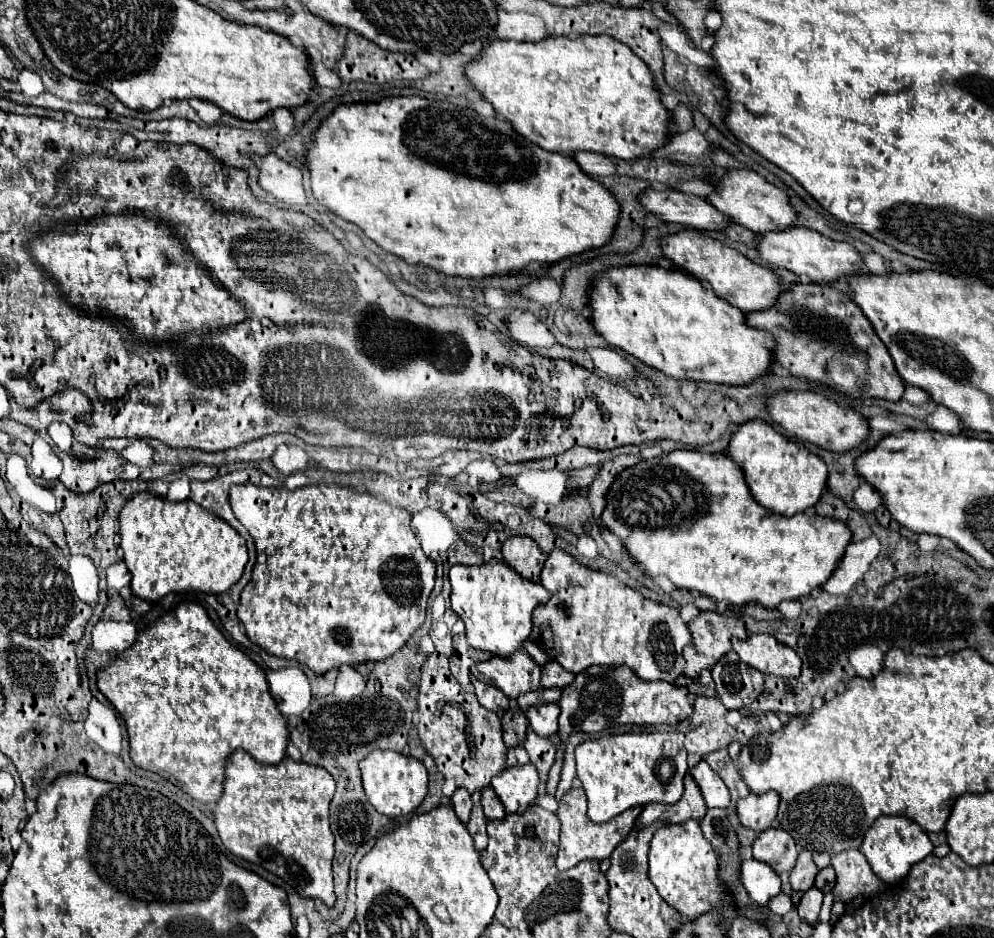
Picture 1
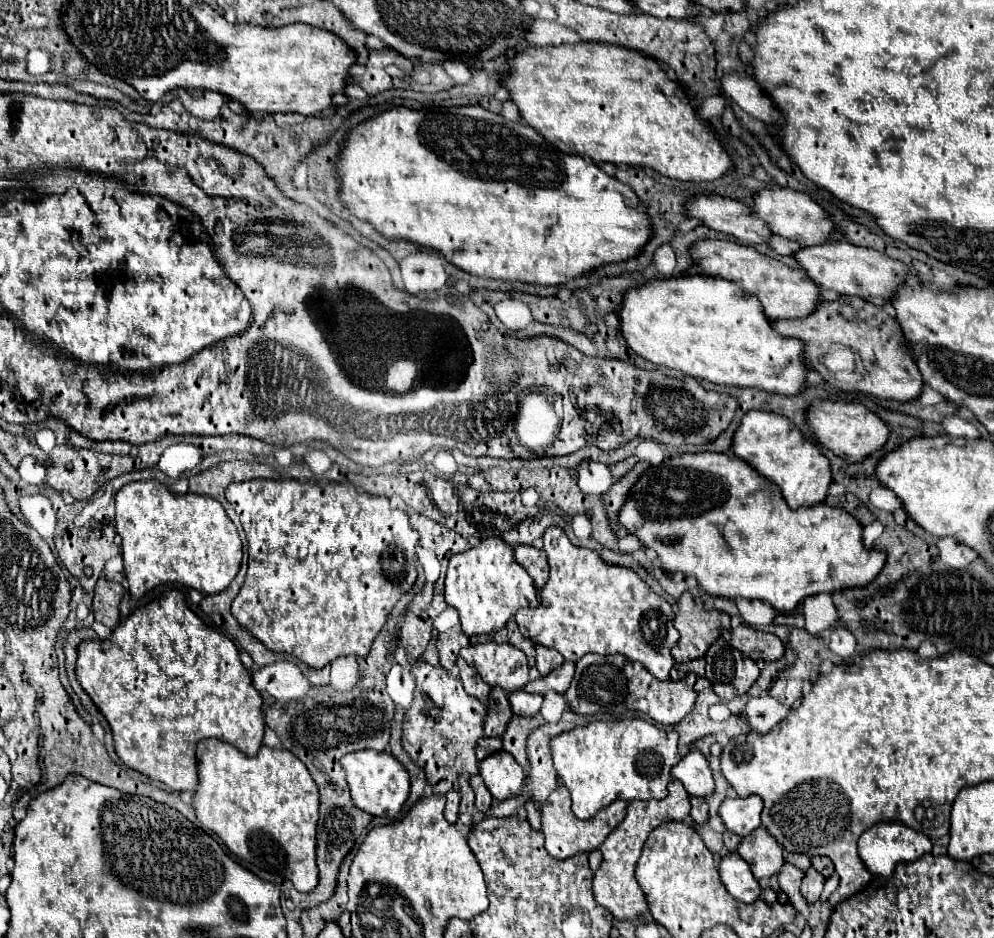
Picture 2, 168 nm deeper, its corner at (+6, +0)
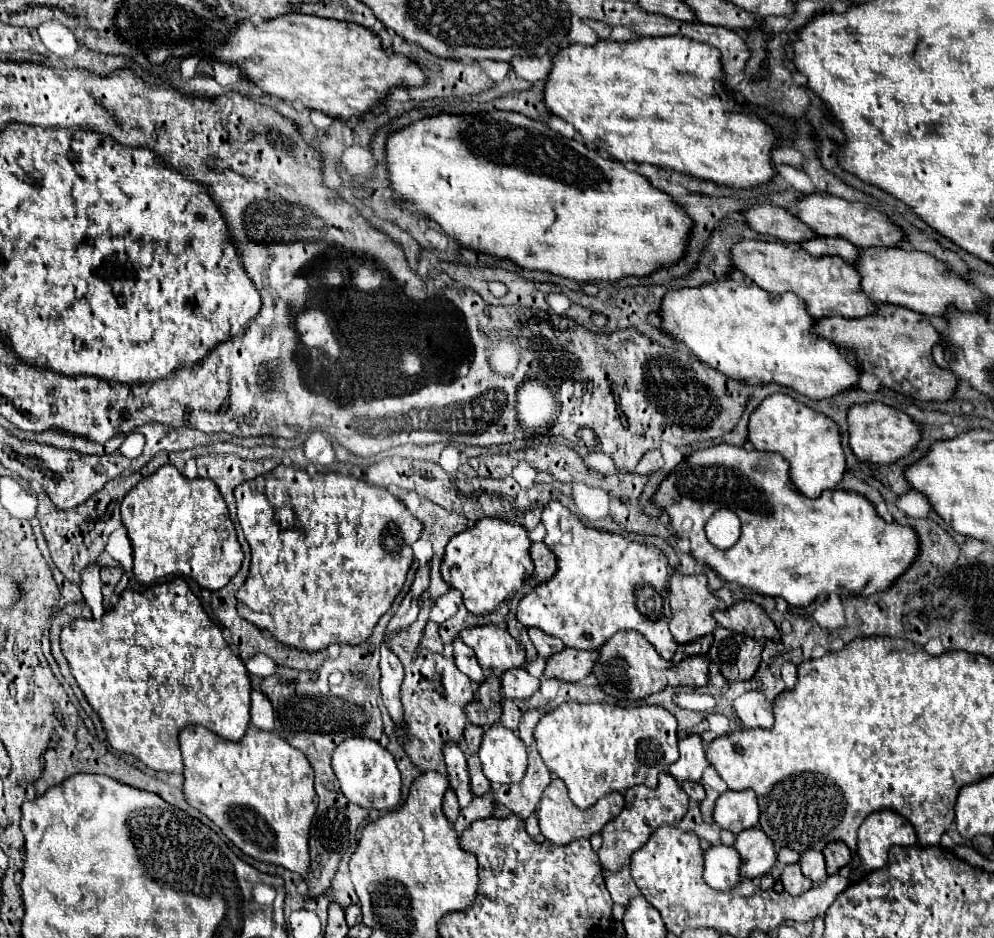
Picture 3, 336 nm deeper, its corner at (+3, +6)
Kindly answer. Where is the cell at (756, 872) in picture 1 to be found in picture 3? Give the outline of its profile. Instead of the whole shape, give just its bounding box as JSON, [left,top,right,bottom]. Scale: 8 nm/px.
[704,846,740,890]

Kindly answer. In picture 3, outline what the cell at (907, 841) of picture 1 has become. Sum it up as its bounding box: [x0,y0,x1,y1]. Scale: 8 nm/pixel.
[850,810,918,882]

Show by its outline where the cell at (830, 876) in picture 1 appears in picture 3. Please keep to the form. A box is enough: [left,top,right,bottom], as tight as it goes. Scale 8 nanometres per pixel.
[824,840,852,874]

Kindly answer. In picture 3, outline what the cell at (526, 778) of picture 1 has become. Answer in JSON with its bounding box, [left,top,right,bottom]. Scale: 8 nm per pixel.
[478,722,528,784]

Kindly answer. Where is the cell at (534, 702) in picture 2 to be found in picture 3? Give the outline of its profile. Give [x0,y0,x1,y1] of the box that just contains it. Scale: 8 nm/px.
[500,668,540,700]

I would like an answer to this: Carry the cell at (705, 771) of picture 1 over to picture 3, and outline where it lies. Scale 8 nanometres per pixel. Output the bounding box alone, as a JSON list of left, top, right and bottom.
[668,734,710,782]

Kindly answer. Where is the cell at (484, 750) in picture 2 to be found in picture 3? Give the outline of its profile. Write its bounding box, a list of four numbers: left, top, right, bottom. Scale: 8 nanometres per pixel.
[464,724,482,752]

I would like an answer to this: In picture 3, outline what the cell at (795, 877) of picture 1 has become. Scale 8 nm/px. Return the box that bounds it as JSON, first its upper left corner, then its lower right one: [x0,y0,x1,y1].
[782,864,812,896]

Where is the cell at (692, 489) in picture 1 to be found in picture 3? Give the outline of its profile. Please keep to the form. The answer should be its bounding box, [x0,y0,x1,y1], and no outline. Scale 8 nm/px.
[654,444,920,608]

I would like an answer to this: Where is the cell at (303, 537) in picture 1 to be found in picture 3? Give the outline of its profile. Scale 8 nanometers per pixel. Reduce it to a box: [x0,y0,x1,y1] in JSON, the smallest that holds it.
[234,464,422,652]

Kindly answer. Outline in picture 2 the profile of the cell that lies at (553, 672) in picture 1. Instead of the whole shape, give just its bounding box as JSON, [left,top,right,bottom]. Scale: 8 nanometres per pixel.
[535,646,565,676]

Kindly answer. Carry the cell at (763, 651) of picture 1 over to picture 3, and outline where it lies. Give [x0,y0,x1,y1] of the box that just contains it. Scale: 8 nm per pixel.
[713,600,780,640]

